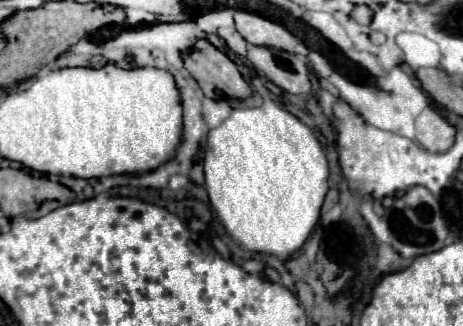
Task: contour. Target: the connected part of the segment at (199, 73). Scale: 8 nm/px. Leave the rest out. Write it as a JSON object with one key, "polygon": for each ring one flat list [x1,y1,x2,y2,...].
{"polygon":[[205,38,195,40,195,44,181,54,181,60,207,98,245,98,251,94,235,62]]}

